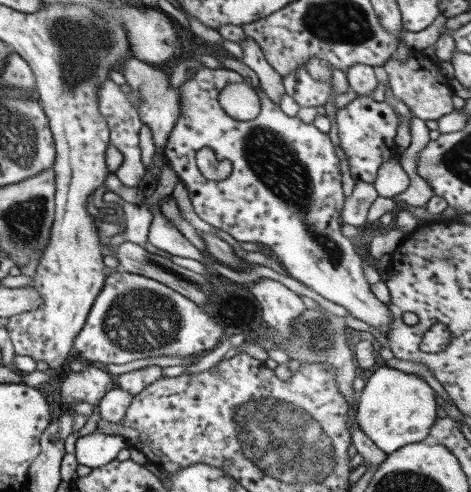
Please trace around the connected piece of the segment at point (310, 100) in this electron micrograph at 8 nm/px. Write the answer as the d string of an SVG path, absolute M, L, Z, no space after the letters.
M300 65L293 73L283 77L285 92L300 108L323 106L332 95L332 79L326 82L312 78L306 65Z

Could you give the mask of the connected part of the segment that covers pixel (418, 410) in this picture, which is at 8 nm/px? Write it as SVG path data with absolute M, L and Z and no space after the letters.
M383 364L368 378L358 395L355 420L379 450L391 454L407 444L429 440L429 430L437 421L438 402L441 402L438 395L422 377Z

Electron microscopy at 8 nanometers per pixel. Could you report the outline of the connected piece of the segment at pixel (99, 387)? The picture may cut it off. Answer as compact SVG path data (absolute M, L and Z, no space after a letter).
M88 365L80 372L67 372L60 390L62 402L66 407L71 407L78 402L98 404L99 400L113 388L112 375L108 371Z

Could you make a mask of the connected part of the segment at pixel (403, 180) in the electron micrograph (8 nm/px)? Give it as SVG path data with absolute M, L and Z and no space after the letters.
M399 157L387 160L378 169L376 180L373 182L377 193L384 198L394 198L396 194L404 192L410 184L410 177L402 169Z

